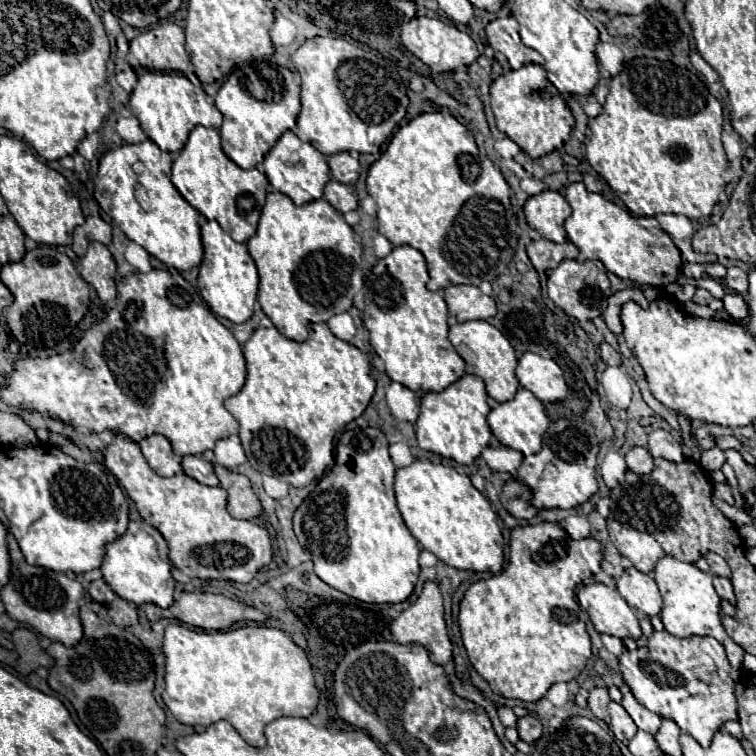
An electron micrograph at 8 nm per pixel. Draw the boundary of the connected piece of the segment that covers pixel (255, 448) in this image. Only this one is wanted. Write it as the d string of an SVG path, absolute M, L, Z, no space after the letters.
M309 324L309 338L305 342L285 338L275 326L259 328L243 344L243 356L247 360L245 386L225 400L225 408L239 422L239 438L247 460L261 474L275 476L283 482L287 480L287 484L295 488L305 488L333 466L335 434L351 420L359 418L371 402L375 380L371 378L369 358L353 344L333 336L327 324Z

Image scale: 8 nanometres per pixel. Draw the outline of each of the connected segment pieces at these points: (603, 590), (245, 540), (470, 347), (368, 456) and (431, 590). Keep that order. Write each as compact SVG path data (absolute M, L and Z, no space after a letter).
M591 582L579 588L577 600L579 606L587 610L597 632L633 640L641 636L635 612L615 588L609 588L601 582Z
M115 434L103 452L105 466L113 472L127 496L135 502L141 518L157 528L169 546L169 560L191 578L221 578L251 582L271 562L273 548L265 528L251 520L235 520L227 512L227 492L199 484L187 474L163 478L155 474L137 442Z
M471 320L471 322L461 322L449 328L449 340L455 346L457 354L469 364L471 372L479 376L485 382L487 394L497 400L497 402L507 402L515 396L519 390L519 382L515 378L515 366L517 366L517 356L509 340L489 322L485 320Z
M379 428L345 430L335 448L335 466L319 480L293 516L299 544L313 556L315 574L335 590L363 602L403 602L411 596L419 576L419 542L407 530L395 502L395 466L387 452L387 438Z
M425 582L423 592L419 594L417 602L413 602L407 610L403 610L393 622L391 622L391 634L399 644L419 642L425 646L425 650L431 654L431 660L435 664L447 664L451 660L451 642L447 636L445 620L443 620L443 598L439 592L439 586L435 582Z

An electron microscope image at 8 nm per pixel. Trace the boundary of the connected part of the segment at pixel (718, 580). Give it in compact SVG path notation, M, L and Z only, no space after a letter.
M713 574L713 586L715 586L715 592L719 594L719 598L723 598L723 600L729 600L729 602L733 602L733 604L735 604L733 586L731 586L731 580L729 580L729 578Z

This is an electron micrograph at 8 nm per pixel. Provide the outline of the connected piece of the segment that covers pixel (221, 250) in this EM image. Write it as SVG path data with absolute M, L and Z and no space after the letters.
M203 220L201 242L203 242L203 260L197 276L201 298L207 302L211 312L221 318L227 318L235 324L249 320L257 300L259 276L255 262L247 252L247 244L235 242L225 230L221 230L221 226L215 220Z

